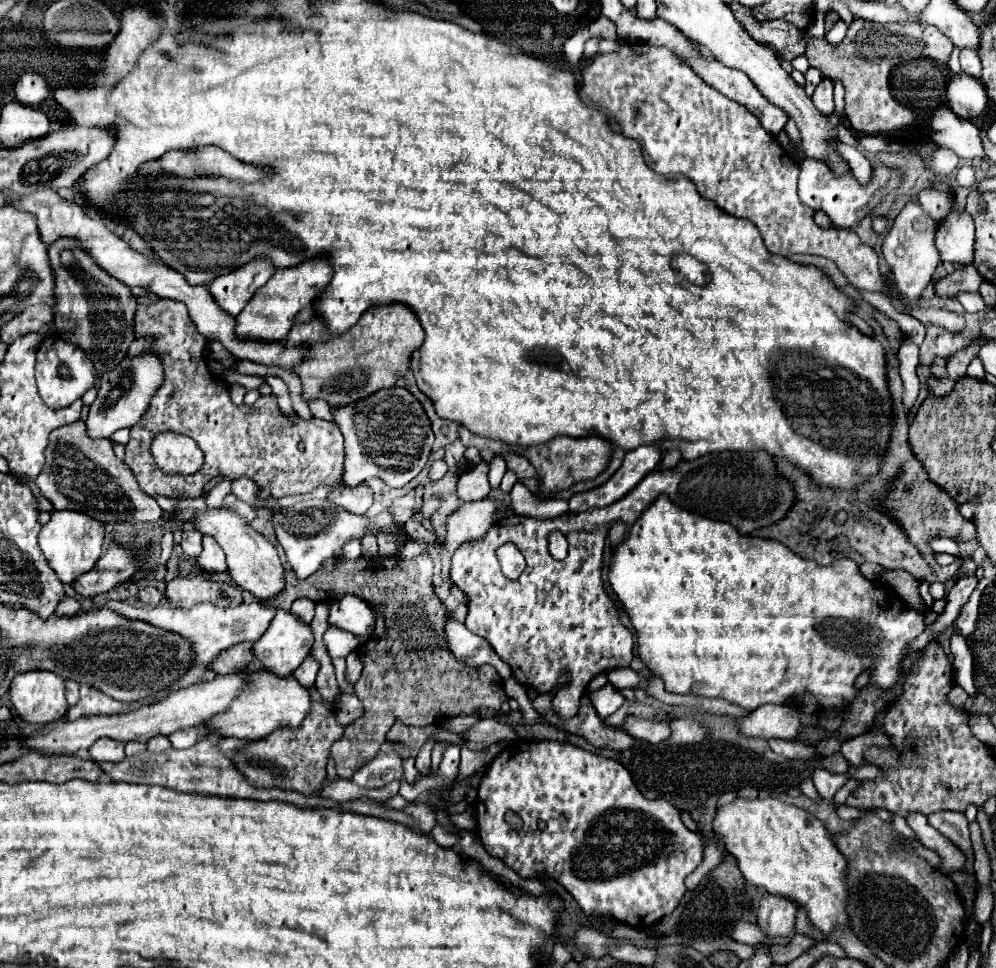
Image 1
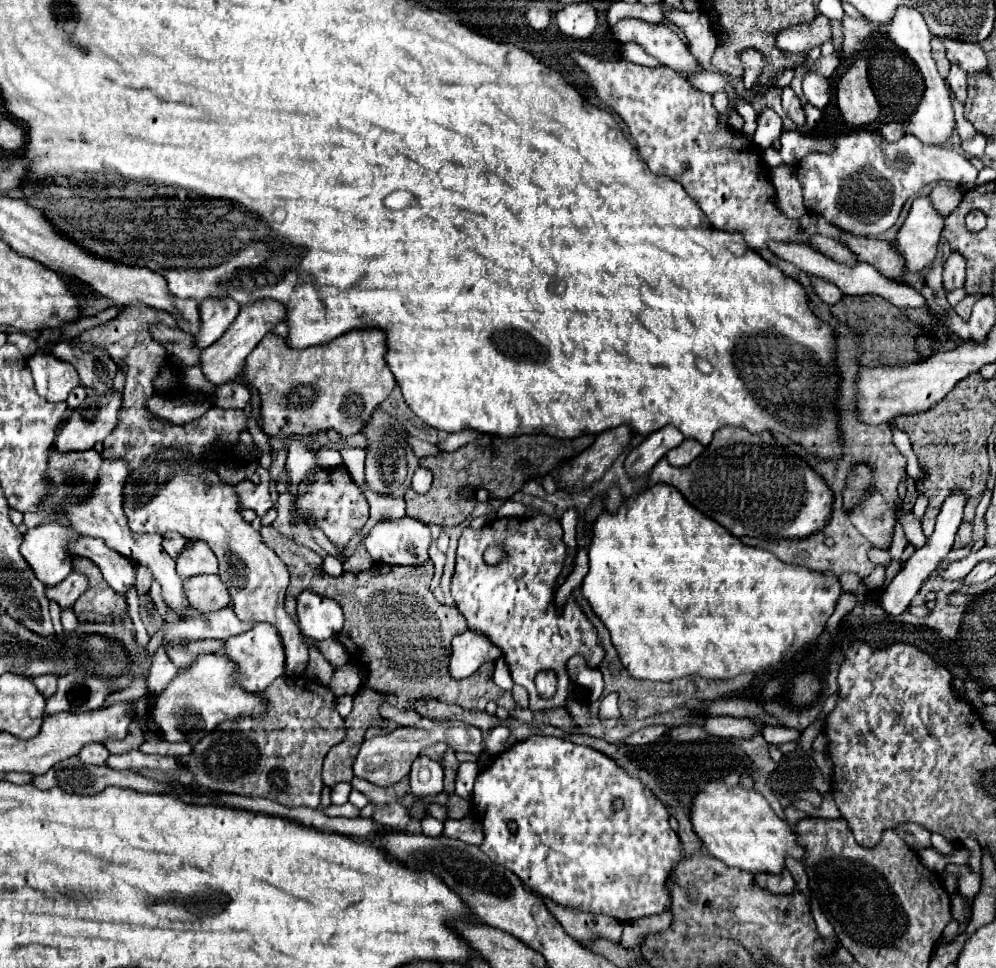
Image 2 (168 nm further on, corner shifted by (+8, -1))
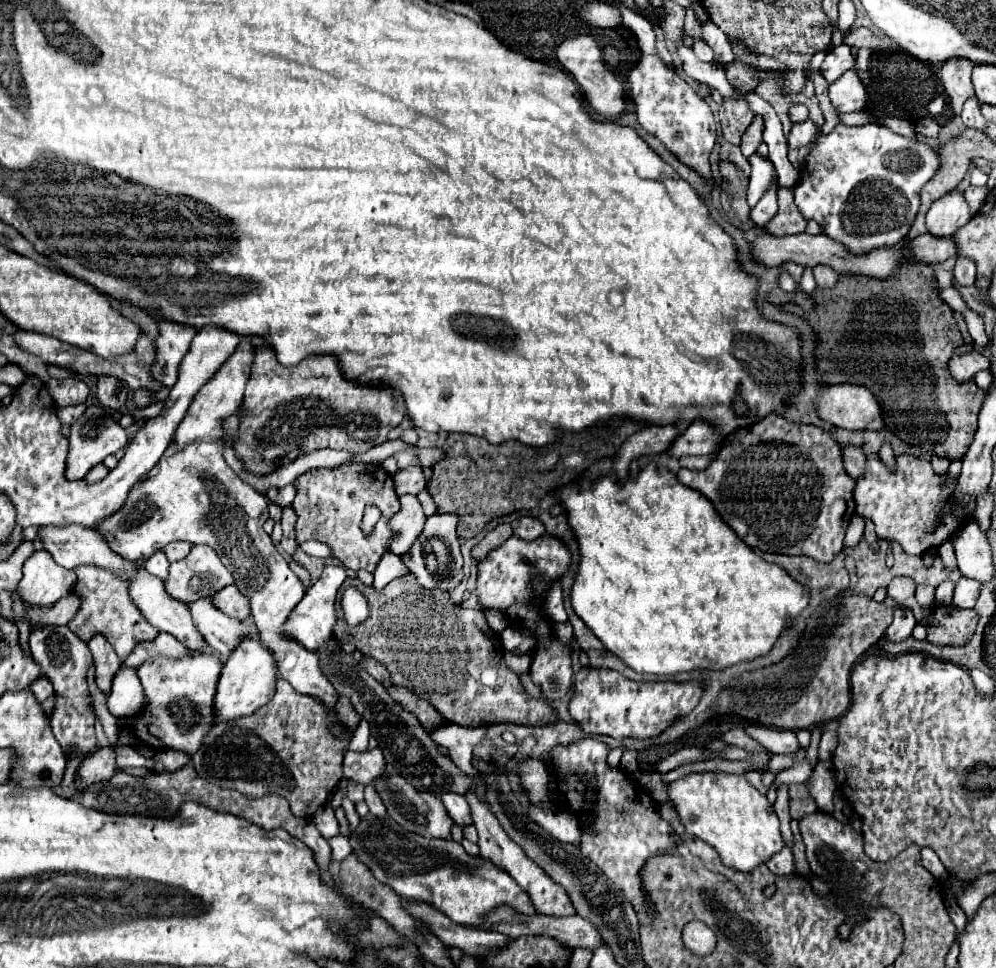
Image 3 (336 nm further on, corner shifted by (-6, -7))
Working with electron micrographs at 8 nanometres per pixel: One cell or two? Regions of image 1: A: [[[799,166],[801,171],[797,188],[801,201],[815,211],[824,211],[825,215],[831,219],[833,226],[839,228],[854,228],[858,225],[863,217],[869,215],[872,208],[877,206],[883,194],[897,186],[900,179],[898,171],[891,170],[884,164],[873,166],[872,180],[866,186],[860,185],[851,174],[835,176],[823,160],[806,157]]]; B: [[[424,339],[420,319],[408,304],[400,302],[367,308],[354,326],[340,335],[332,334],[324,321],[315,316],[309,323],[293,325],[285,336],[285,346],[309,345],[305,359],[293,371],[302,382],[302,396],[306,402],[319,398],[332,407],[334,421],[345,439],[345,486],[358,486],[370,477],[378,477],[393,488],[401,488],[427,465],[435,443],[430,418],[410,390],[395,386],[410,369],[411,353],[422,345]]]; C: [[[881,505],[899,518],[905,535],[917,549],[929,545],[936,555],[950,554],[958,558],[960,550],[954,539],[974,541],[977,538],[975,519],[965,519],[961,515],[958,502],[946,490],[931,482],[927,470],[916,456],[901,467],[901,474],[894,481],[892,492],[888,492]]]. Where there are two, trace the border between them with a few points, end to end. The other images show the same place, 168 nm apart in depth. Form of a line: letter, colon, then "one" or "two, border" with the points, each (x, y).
A: one
B: two, border (394, 386), (380, 388), (357, 401), (332, 408)
C: two, border (953, 540), (948, 536), (936, 536), (929, 545)

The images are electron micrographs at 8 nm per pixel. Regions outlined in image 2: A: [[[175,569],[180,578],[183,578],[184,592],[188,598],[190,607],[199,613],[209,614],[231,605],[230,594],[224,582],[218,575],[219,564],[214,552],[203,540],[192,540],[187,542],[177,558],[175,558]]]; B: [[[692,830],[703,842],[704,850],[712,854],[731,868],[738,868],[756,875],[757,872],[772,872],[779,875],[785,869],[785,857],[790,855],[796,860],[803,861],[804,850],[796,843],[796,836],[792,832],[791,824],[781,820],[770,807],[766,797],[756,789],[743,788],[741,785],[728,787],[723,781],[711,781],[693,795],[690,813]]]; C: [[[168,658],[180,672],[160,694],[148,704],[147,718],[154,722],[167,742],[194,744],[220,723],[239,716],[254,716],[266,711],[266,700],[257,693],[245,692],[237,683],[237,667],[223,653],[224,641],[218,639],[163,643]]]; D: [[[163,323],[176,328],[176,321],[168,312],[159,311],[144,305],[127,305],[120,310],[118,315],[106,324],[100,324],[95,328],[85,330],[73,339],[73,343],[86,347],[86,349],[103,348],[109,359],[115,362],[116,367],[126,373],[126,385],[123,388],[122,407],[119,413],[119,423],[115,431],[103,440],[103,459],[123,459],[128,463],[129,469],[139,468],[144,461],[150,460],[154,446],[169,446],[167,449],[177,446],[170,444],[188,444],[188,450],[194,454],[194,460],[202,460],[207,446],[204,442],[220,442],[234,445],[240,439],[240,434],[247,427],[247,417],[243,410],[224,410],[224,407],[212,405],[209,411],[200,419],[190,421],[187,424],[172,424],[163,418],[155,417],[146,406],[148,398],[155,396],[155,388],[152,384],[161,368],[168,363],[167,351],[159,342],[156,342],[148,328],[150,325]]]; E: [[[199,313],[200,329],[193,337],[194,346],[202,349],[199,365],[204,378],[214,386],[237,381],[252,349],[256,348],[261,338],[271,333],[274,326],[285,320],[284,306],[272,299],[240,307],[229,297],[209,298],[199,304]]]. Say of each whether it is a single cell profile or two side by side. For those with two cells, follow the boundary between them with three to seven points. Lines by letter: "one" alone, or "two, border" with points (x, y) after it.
A: two, border (216, 575), (214, 573), (193, 575), (183, 580)
B: one
C: two, border (222, 651), (200, 654), (189, 666), (180, 669)
D: one
E: two, border (240, 307), (235, 318), (221, 336), (208, 347), (202, 349)

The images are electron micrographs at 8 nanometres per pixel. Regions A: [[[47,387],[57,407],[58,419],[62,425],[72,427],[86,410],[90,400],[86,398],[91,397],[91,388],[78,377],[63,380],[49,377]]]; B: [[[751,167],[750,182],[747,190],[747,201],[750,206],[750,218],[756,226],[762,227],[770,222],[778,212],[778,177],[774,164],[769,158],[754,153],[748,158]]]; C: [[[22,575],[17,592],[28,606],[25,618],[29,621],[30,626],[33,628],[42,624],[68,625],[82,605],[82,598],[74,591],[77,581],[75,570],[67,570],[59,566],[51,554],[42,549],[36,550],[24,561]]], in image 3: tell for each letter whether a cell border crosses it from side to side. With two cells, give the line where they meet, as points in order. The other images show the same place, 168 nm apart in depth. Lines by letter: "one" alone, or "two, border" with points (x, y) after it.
A: two, border (87, 403), (83, 402), (57, 408)
B: two, border (777, 185), (772, 185), (751, 209)
C: two, border (73, 591), (49, 604), (28, 606)

